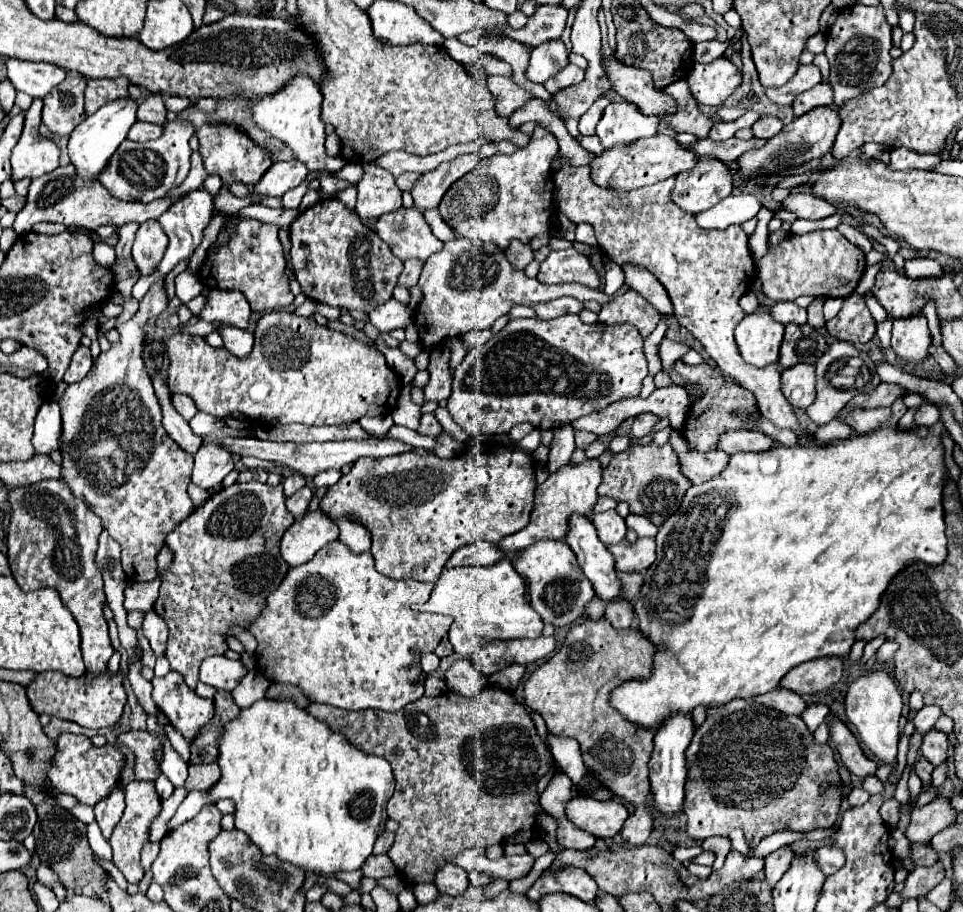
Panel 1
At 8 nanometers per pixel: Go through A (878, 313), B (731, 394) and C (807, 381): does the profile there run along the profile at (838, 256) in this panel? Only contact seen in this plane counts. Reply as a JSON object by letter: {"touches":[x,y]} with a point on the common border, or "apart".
{"A":"apart","B":"apart","C":"apart"}

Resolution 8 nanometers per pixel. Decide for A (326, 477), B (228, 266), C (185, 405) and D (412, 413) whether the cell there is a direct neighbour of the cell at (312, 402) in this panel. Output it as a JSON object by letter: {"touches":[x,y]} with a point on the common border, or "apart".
{"A":"apart","B":{"touches":[276,309]},"C":{"touches":[188,396]},"D":{"touches":[396,399]}}

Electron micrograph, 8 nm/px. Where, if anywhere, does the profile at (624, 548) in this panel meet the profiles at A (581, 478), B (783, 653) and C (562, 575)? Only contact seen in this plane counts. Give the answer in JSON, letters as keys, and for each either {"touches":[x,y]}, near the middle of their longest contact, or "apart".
{"A":"apart","B":{"touches":[655,555]},"C":"apart"}

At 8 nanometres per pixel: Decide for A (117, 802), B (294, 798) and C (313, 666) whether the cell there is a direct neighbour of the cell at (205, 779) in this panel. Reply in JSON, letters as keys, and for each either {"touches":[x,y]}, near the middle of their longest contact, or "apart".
{"A":"apart","B":{"touches":[213,784]},"C":"apart"}

